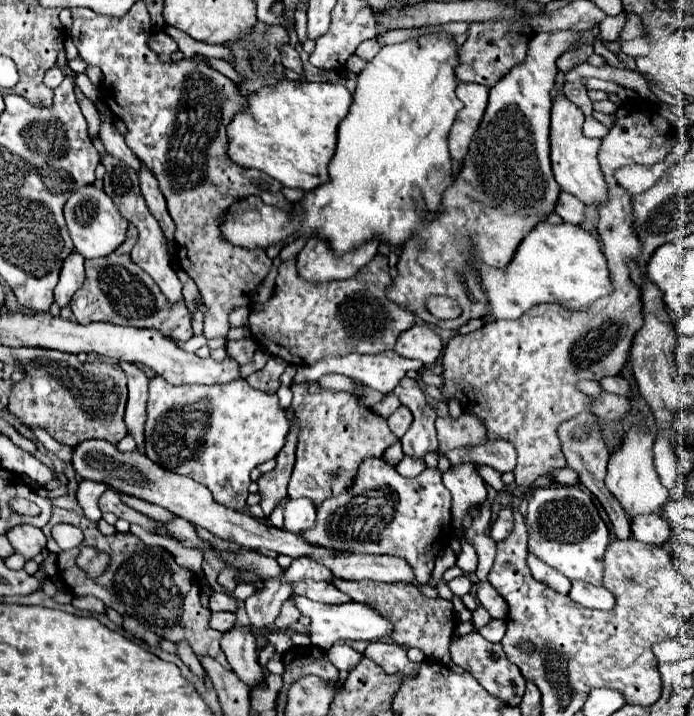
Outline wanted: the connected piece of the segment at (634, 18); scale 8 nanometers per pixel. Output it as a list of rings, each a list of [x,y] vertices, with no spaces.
[[[629,13],[627,23],[625,24],[621,34],[623,34],[623,41],[637,39],[637,37],[643,37],[643,35],[645,35],[645,31],[643,31],[643,23],[641,23],[639,15]]]

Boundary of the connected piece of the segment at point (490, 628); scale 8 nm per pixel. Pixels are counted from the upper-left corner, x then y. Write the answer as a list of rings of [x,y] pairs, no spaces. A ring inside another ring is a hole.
[[[493,619],[489,625],[481,627],[479,633],[481,633],[485,639],[491,639],[493,643],[497,643],[497,641],[501,641],[503,635],[505,635],[505,621],[503,621],[503,619],[497,619],[497,621]]]

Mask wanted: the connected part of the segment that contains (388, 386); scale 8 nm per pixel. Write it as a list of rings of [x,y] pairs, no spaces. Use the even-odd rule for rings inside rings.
[[[383,351],[383,353],[377,353],[377,355],[351,353],[351,355],[345,355],[345,357],[327,357],[327,359],[321,359],[319,363],[315,363],[315,365],[309,365],[309,367],[299,367],[293,383],[313,383],[325,373],[341,373],[341,375],[357,379],[357,381],[361,381],[361,383],[365,383],[365,385],[369,385],[369,387],[373,387],[381,393],[391,393],[395,389],[395,385],[399,383],[399,379],[405,377],[405,373],[409,369],[417,371],[421,367],[423,367],[423,363],[419,363],[417,359],[403,359],[395,351]]]

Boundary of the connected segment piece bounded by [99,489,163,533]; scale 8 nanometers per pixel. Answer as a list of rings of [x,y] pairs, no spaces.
[[[107,489],[107,491],[99,497],[99,509],[101,509],[103,513],[113,513],[113,515],[117,515],[119,519],[125,519],[125,521],[129,521],[129,523],[141,525],[141,527],[143,527],[145,531],[149,531],[149,533],[163,525],[163,523],[153,521],[153,519],[149,519],[147,515],[143,515],[143,513],[127,507],[127,505],[119,499],[119,493],[117,493],[115,489]]]

